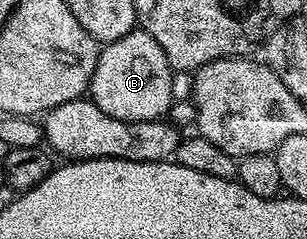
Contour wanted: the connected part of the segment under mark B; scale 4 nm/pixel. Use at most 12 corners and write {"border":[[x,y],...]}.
{"border":[[151,34],[104,45],[88,95],[123,122],[160,120],[174,73]]}

